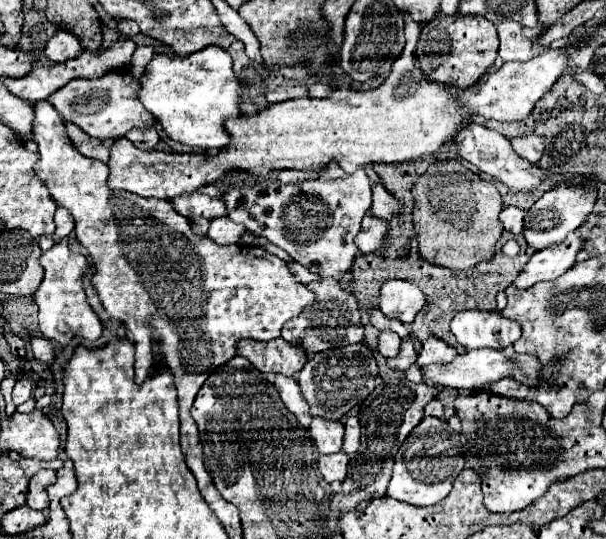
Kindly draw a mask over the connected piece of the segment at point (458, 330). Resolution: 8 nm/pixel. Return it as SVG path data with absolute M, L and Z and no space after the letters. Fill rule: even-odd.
M460 311L452 319L452 333L458 339L460 345L466 349L482 349L482 347L492 347L492 349L504 349L510 347L522 333L522 327L514 319L506 319L500 311Z

